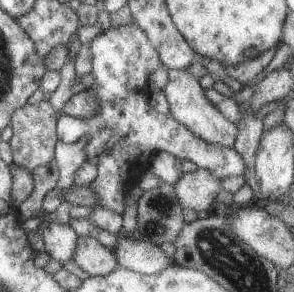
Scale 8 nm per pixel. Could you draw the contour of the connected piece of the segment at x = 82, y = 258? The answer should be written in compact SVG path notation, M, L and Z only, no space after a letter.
M80 236L78 250L74 254L76 265L90 276L110 275L119 268L116 254L93 237Z

